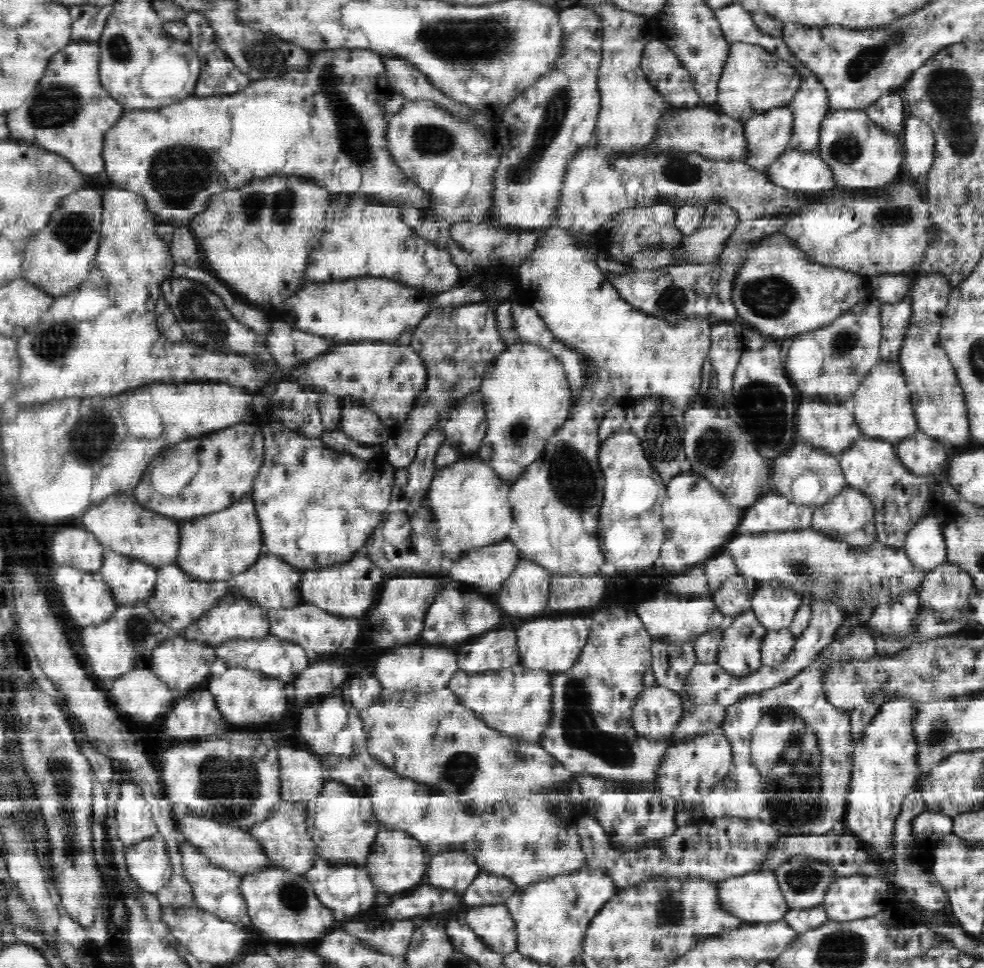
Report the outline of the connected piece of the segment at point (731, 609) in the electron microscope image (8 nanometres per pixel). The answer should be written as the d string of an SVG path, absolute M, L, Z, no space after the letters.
M743 575L732 576L710 596L723 616L734 618L746 610L751 610L751 602L758 585L756 579L750 579Z

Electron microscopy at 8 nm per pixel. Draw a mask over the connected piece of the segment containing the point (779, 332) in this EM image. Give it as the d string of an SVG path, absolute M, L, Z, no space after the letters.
M768 237L760 240L758 245L752 245L752 249L747 252L745 261L741 264L741 267L737 270L732 289L732 301L734 301L734 307L738 311L738 318L745 324L748 324L749 328L754 328L764 332L764 336L774 336L774 338L786 338L786 336L807 334L809 331L823 328L825 325L831 324L836 318L844 312L850 311L855 305L861 302L864 298L870 295L870 283L867 278L856 272L848 272L840 268L813 263L805 258L804 252L799 248L792 248L792 244L788 244L788 240L784 240L782 237Z

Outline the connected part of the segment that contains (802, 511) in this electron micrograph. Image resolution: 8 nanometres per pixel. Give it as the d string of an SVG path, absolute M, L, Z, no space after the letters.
M776 493L766 494L747 507L737 533L774 532L811 528L814 507L792 503L791 498Z

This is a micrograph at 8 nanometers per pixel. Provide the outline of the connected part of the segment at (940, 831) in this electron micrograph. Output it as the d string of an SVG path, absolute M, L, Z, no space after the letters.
M925 811L912 821L912 832L919 847L934 845L953 831L953 818L941 813Z

